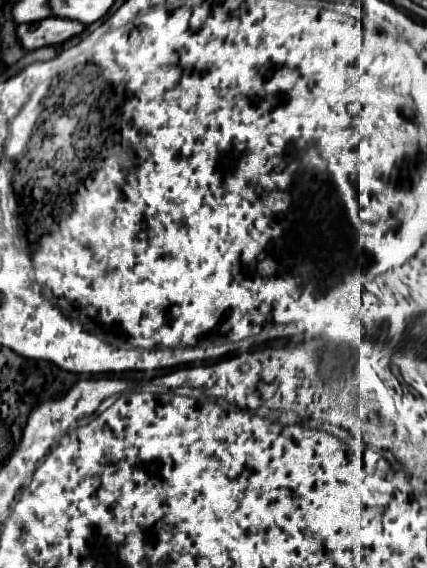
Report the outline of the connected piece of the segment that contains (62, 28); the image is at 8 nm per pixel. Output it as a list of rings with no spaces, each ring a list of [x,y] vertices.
[[[48,17],[48,19],[36,21],[36,23],[18,25],[16,35],[18,35],[22,49],[32,51],[32,49],[38,49],[38,47],[64,43],[66,39],[70,39],[72,35],[78,35],[82,31],[84,31],[84,25],[80,25],[78,21]]]

